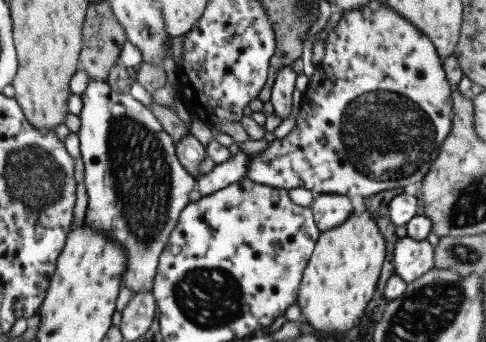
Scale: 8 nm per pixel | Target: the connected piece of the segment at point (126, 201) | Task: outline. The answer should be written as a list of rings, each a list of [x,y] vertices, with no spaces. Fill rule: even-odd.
[[[90,79],[87,90],[80,96],[83,109],[79,112],[81,126],[78,137],[86,172],[85,189],[89,198],[85,223],[91,225],[94,231],[121,243],[127,257],[122,284],[129,287],[133,294],[139,291],[152,292],[160,254],[177,224],[179,213],[190,203],[189,193],[196,189],[197,180],[179,162],[175,142],[161,127],[152,110],[148,110],[130,93],[113,91],[106,81]]]

